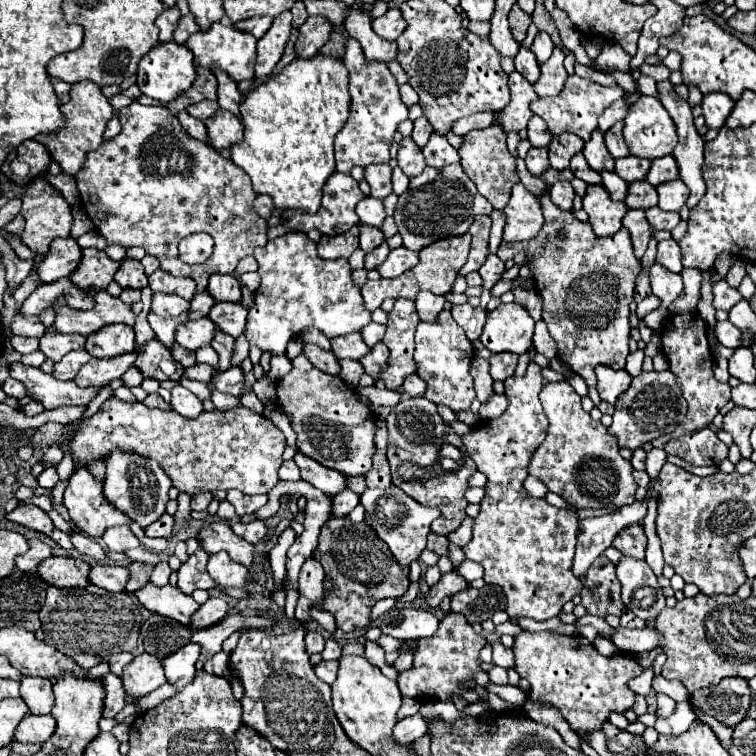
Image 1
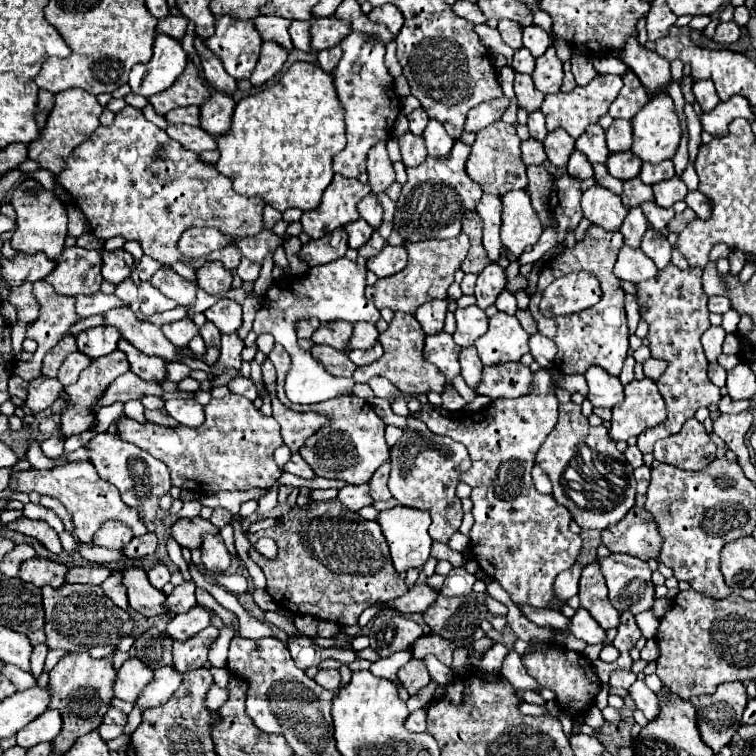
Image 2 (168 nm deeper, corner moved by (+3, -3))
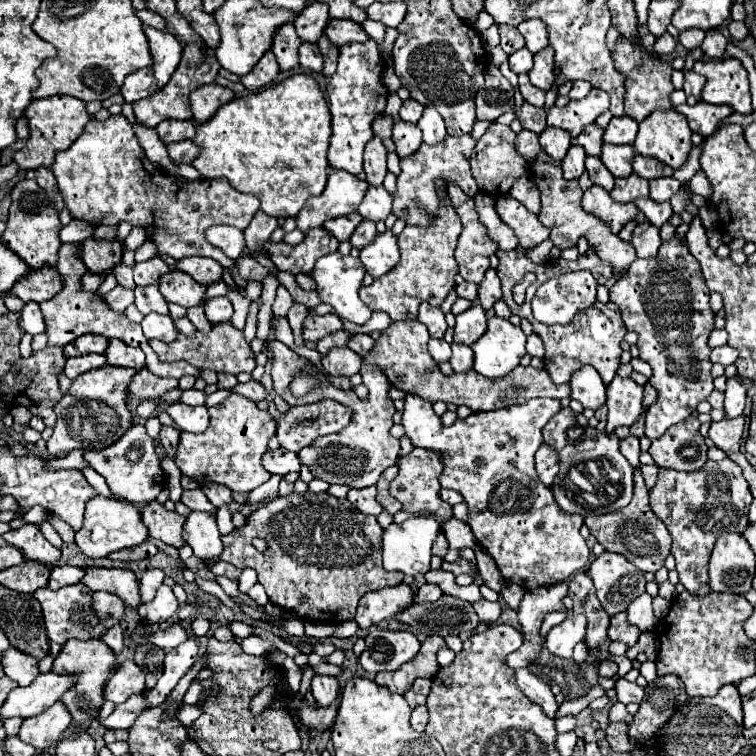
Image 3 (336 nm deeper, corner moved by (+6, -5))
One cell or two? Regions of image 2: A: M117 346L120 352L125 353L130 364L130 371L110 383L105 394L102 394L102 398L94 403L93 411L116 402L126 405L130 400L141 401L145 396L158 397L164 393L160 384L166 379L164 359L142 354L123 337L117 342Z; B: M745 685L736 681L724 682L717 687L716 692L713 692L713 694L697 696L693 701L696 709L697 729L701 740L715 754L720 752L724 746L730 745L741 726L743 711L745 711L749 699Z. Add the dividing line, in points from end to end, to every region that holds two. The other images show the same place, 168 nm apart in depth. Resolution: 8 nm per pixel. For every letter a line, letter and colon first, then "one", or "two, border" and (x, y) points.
A: two, border (130, 371), (133, 371), (142, 379), (160, 382)
B: one

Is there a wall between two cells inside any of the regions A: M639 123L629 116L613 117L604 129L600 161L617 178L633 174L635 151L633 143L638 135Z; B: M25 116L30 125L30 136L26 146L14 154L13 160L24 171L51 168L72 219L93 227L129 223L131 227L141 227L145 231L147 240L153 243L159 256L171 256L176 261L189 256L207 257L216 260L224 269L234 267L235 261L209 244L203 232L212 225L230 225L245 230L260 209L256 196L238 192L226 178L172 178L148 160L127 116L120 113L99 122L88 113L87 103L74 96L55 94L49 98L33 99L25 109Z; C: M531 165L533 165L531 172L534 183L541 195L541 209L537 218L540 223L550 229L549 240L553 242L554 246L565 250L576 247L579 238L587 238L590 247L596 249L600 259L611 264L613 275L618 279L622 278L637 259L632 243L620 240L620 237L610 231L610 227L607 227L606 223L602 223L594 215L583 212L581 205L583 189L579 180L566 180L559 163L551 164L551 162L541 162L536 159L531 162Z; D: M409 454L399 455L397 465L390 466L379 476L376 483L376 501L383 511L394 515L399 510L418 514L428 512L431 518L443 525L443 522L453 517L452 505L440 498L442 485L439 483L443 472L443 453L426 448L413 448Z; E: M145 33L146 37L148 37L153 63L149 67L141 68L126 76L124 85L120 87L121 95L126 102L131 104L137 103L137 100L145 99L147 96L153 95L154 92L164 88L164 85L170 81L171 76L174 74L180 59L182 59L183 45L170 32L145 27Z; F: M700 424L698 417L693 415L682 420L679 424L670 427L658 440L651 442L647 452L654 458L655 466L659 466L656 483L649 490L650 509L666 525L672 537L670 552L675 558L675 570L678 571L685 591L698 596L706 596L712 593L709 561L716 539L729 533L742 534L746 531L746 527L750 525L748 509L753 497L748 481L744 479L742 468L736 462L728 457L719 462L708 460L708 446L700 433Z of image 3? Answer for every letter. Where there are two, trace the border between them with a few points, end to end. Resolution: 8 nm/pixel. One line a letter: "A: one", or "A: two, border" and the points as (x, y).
A: two, border (603, 143), (618, 144), (632, 145)
B: two, border (91, 117), (80, 135), (66, 149), (60, 150), (55, 154), (51, 167)
C: one
D: two, border (397, 465), (396, 475), (389, 482), (388, 492), (397, 501), (401, 509)
E: one
F: two, border (707, 459), (695, 470), (679, 470), (669, 467), (659, 468)

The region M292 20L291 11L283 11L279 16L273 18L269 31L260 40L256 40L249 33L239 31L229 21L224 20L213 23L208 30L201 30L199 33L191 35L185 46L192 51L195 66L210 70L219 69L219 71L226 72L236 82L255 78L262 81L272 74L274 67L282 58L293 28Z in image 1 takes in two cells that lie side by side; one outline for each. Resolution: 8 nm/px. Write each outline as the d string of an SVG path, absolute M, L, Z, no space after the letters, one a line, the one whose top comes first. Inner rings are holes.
M283 11L273 18L269 31L257 40L255 78L259 81L269 77L282 58L293 28L292 20L291 11Z
M229 21L213 23L210 29L191 35L185 46L192 51L195 66L210 70L219 69L219 71L226 72L236 82L243 79L255 79L257 40L249 33L233 27Z

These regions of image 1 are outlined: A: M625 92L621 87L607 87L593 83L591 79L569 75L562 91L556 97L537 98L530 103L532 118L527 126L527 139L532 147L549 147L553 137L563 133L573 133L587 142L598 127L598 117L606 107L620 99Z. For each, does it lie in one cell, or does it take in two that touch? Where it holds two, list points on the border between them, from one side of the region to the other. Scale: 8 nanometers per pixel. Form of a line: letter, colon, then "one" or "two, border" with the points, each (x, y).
A: two, border (533, 114), (536, 114), (544, 121), (547, 130), (553, 136)

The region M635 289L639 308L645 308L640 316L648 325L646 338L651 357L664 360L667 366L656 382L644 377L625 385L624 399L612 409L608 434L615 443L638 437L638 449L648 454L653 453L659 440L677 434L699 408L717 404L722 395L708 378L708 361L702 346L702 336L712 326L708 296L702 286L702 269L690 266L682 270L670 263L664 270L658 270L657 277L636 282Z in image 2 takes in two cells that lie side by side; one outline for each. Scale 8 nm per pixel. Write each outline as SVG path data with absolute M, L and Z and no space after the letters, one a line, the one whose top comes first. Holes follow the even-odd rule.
M670 263L664 270L658 270L657 277L636 282L635 289L639 308L645 308L640 316L648 325L646 338L651 357L667 362L661 378L656 381L659 394L665 401L667 418L660 425L643 430L637 439L638 449L642 454L648 454L653 453L659 440L677 434L699 408L717 404L722 395L720 388L708 378L708 361L702 346L702 336L712 326L709 323L708 296L702 286L702 269L690 266L682 270Z
M645 377L625 385L624 399L612 412L608 434L615 443L638 437L643 430L658 426L667 418L665 401L657 383Z

